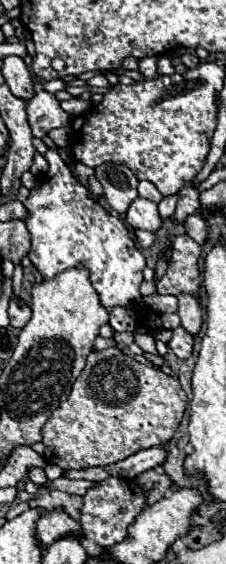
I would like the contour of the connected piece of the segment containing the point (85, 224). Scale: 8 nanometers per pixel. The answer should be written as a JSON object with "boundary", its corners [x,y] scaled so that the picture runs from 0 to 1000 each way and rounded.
{"boundary":[[[199,239],[186,248],[212,261],[199,278],[217,301],[208,310],[159,317],[159,328],[106,356],[124,378],[106,395],[142,424],[142,441],[124,449],[133,463],[168,473],[195,495],[230,495],[292,477],[372,470],[398,477],[398,498],[478,551],[513,541],[602,541],[628,527],[611,512],[646,473],[637,452],[602,441],[558,399],[522,385],[487,381],[434,356],[389,353],[381,332],[336,324],[217,241]]]}

